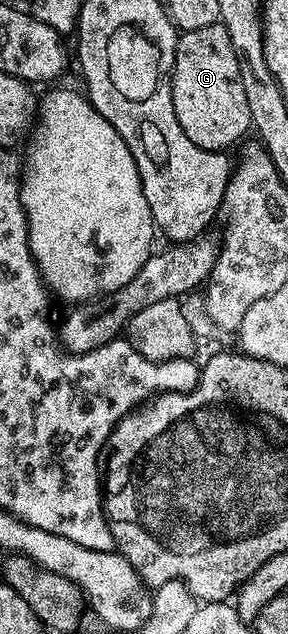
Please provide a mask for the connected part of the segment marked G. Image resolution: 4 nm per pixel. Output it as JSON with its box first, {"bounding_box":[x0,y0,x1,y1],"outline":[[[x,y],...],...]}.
{"bounding_box":[171,21,252,152],"outline":[[[216,21],[213,25],[205,25],[205,29],[185,31],[176,38],[175,59],[171,63],[171,101],[181,133],[202,151],[226,152],[226,147],[233,146],[235,142],[238,144],[244,138],[242,135],[252,130],[241,59],[231,46],[231,38],[222,23]]]}

